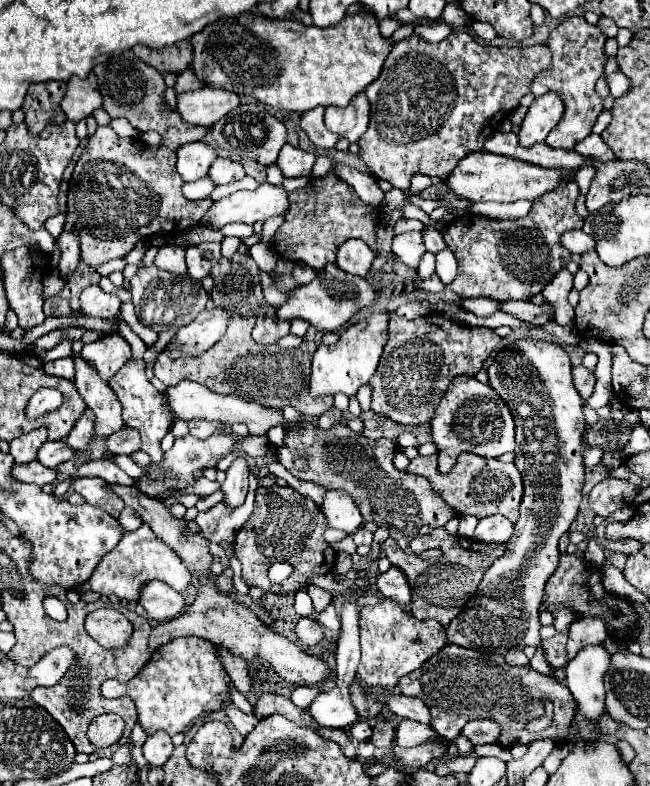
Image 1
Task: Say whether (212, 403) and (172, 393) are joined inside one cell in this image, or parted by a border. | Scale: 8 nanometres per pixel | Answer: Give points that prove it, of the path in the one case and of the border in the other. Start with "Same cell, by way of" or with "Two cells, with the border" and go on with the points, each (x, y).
Same cell, by way of (209, 403)

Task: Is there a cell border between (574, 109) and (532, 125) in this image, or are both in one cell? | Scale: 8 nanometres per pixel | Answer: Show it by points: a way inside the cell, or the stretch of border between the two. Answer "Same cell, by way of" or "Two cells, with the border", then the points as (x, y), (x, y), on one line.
Two cells, with the border (536, 97), (542, 96), (547, 92), (556, 92), (561, 95), (565, 105), (563, 117), (555, 128), (549, 132), (549, 135), (545, 138), (545, 143)

